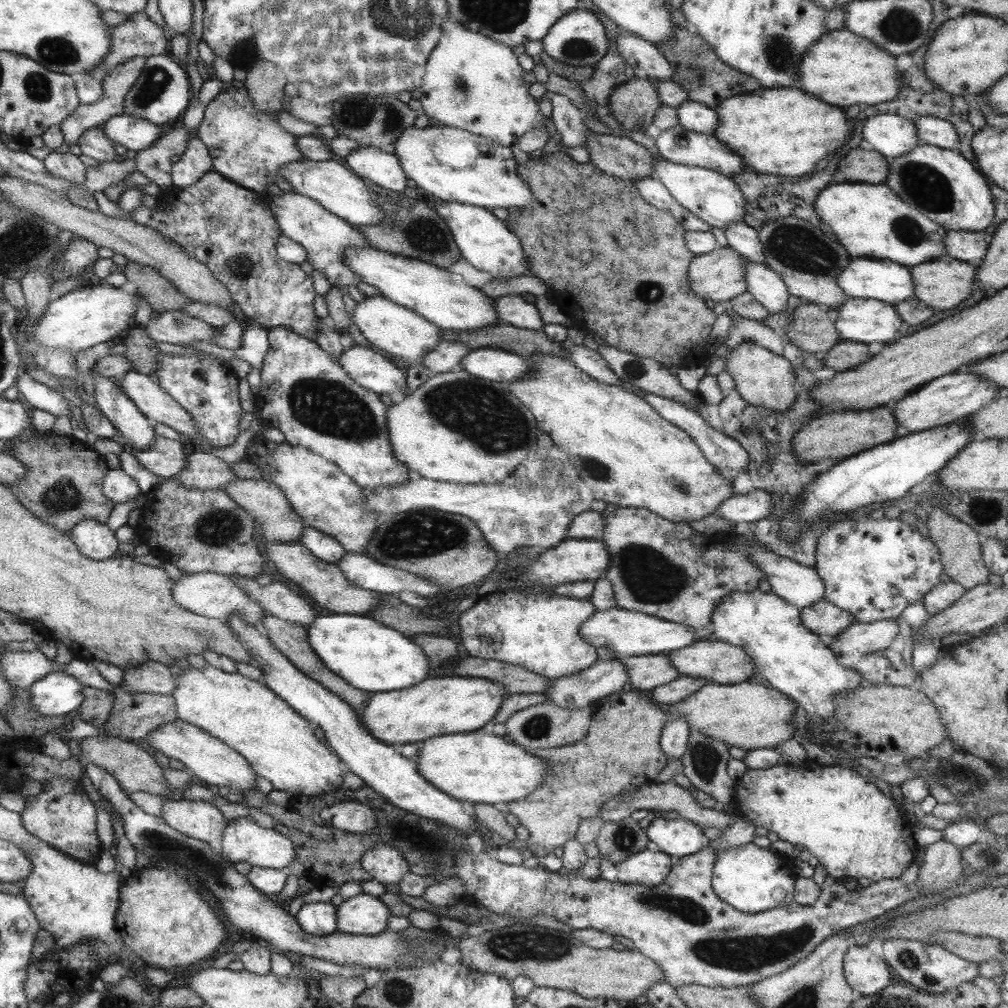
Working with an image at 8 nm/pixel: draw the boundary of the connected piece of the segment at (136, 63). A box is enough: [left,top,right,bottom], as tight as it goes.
[61,57,145,146]

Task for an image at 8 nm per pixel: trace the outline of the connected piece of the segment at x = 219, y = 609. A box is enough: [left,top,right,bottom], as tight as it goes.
[172,573,267,637]

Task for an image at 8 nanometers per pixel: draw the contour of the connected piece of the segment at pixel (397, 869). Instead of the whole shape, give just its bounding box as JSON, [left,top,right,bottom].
[360,842,410,885]

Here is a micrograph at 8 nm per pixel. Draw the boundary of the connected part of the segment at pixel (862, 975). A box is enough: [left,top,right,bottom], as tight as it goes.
[843,946,891,996]

